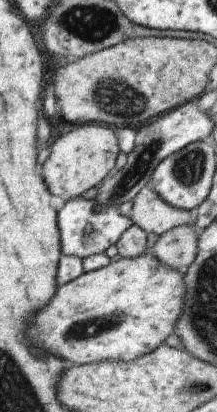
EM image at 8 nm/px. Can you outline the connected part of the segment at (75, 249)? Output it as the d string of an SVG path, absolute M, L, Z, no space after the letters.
M75 196L64 201L64 206L56 213L56 224L58 226L60 251L62 255L72 255L84 259L87 256L104 252L108 246L115 244L124 233L126 228L133 224L129 216L122 216L116 206L104 206L100 210L96 208L96 202L92 198L80 198Z

